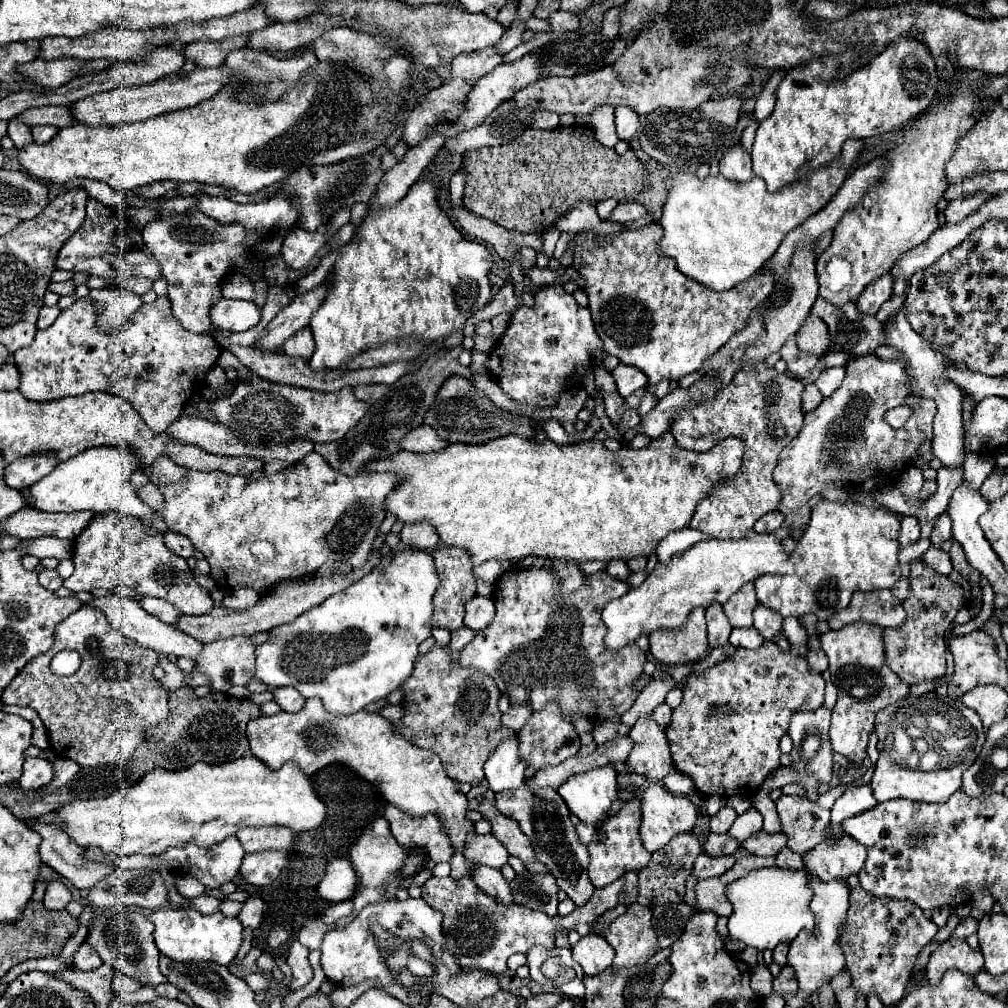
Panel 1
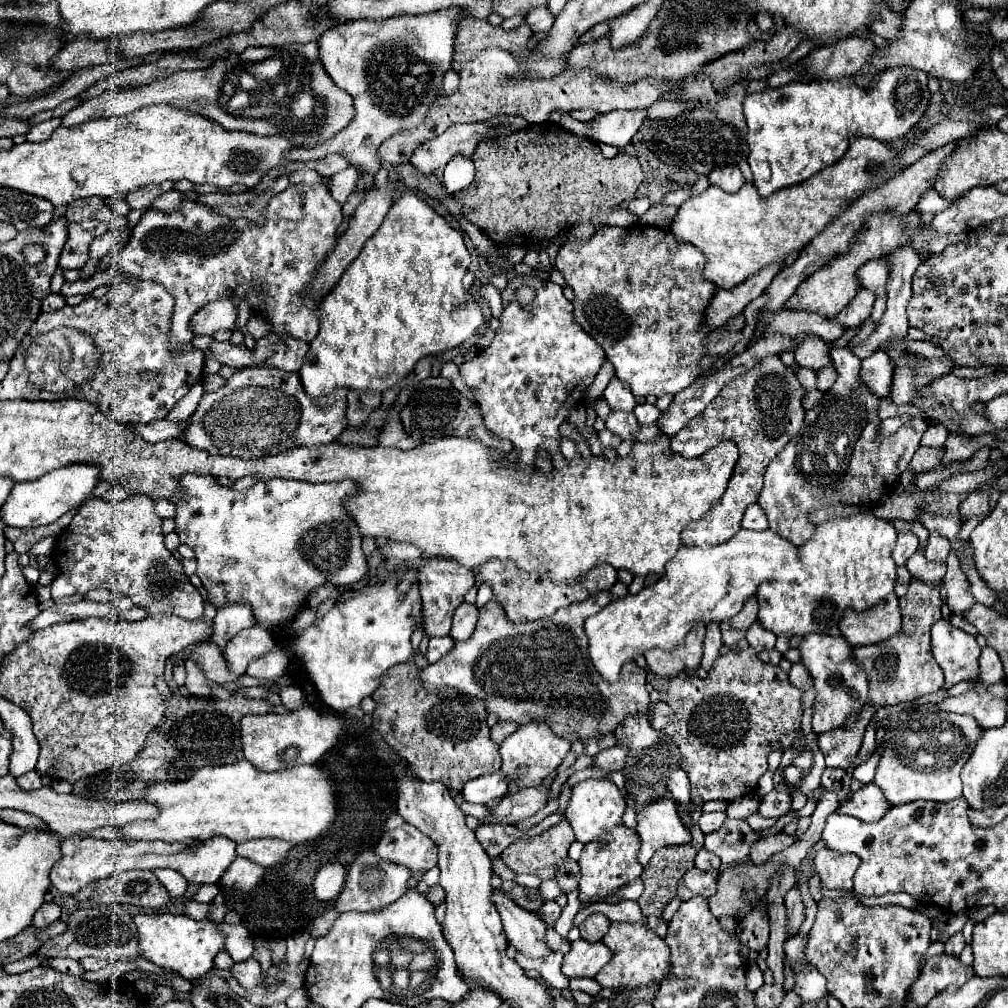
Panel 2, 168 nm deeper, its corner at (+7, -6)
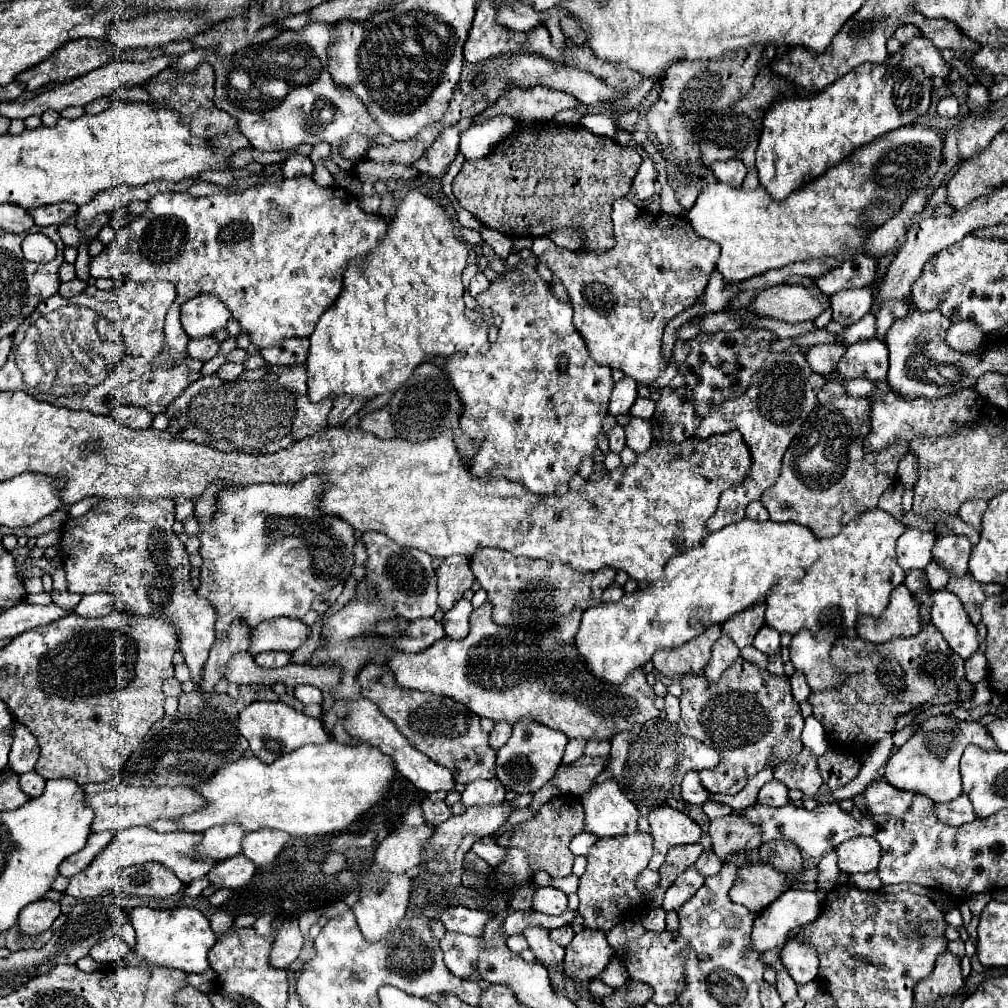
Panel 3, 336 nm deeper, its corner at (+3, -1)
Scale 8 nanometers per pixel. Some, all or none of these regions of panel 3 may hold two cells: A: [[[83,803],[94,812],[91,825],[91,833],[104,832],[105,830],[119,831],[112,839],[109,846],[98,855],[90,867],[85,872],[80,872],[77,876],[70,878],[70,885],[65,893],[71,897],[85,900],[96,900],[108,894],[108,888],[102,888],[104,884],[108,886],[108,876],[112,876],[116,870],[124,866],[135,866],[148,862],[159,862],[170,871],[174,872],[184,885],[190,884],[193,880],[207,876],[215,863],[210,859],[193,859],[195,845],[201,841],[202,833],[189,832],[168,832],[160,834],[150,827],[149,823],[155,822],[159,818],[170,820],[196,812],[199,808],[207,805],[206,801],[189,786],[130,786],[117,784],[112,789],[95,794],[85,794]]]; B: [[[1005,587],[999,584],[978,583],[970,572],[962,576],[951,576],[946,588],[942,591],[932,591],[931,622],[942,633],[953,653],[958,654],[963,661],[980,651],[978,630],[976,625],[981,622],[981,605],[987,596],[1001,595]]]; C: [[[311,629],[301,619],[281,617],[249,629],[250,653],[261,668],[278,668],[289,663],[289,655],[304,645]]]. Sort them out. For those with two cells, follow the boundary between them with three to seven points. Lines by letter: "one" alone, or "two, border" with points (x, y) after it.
A: two, border (146, 825), (134, 825), (122, 828), (119, 831)
B: two, border (944, 589), (953, 593), (961, 601), (963, 610), (975, 625)
C: two, border (289, 654), (285, 650), (270, 650), (262, 651), (255, 657)

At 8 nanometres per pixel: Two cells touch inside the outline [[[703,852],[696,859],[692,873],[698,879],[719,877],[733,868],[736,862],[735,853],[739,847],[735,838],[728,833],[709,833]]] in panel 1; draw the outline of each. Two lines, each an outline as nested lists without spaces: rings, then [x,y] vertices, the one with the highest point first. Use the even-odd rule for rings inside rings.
[[[709,833],[707,843],[703,848],[706,855],[712,857],[722,857],[722,855],[734,855],[739,847],[735,838],[731,837],[728,833]]]
[[[704,851],[696,859],[692,873],[698,879],[710,879],[710,877],[719,877],[722,873],[733,868],[736,862],[735,855],[722,855],[722,857],[712,857],[706,855]]]

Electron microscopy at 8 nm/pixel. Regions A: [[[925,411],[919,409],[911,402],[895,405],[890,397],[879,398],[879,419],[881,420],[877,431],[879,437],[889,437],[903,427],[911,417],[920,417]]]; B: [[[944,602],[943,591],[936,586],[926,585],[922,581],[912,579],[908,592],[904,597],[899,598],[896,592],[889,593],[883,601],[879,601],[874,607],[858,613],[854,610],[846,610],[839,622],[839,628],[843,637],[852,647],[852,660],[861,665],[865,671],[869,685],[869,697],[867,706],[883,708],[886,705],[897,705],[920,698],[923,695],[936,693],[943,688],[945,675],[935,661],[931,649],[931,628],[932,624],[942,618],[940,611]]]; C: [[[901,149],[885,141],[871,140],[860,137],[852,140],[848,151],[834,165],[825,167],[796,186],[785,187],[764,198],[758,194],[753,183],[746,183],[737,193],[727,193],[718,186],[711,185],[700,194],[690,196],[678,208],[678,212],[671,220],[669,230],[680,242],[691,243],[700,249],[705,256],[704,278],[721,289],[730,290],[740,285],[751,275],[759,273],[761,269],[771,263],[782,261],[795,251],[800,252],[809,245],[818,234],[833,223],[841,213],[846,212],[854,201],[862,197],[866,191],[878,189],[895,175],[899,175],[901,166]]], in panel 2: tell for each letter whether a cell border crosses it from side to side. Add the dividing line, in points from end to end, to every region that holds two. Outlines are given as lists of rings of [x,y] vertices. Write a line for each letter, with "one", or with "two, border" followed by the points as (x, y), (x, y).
A: two, border (911, 416), (905, 414), (881, 420)
B: two, border (899, 598), (898, 605), (901, 614), (900, 631), (873, 644), (858, 645), (852, 648)
C: one

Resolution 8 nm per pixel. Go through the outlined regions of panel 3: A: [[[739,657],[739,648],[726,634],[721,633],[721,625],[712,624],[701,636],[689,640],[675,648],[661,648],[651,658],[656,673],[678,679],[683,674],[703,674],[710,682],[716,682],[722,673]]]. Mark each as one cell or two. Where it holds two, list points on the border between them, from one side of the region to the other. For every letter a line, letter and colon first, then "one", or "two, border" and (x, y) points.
A: two, border (721, 633), (711, 645), (710, 655), (702, 673)

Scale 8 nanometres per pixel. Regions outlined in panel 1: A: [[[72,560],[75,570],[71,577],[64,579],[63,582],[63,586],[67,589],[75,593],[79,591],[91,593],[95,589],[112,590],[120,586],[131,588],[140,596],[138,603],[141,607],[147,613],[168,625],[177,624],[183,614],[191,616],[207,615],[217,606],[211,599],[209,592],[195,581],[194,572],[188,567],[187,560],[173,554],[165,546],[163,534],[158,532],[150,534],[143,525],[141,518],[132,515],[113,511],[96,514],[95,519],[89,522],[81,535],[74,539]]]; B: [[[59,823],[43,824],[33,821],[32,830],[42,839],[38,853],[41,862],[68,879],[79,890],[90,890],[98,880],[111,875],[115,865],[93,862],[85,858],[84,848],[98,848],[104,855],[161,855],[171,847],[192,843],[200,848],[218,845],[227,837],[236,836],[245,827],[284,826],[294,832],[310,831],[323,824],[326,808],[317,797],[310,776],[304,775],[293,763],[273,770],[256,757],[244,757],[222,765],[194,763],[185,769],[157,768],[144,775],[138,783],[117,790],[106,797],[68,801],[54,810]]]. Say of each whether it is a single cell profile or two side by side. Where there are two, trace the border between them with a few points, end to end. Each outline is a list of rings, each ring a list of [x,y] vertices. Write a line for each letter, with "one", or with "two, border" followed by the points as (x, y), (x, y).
A: two, border (140, 596), (146, 595), (161, 598), (170, 602), (184, 613)
B: two, border (54, 825), (69, 837), (83, 848)

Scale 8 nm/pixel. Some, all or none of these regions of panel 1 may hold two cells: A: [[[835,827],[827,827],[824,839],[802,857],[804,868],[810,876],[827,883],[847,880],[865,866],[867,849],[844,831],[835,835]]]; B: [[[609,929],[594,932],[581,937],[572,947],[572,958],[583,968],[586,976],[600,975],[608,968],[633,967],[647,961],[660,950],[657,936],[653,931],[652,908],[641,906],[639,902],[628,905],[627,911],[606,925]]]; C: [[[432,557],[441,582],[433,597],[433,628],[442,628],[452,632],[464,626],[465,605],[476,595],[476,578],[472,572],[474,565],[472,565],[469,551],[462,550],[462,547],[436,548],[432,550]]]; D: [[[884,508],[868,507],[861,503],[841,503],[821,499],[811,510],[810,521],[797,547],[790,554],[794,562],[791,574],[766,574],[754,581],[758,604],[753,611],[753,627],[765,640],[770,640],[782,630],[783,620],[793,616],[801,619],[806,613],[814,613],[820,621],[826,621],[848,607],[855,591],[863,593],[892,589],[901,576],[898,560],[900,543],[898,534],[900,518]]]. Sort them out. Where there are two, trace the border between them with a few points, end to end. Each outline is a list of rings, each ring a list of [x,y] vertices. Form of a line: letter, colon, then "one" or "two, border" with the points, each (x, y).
A: one
B: two, border (602, 931), (604, 938), (614, 950), (612, 967)
C: one
D: two, border (758, 602), (760, 601), (772, 608), (783, 618)

